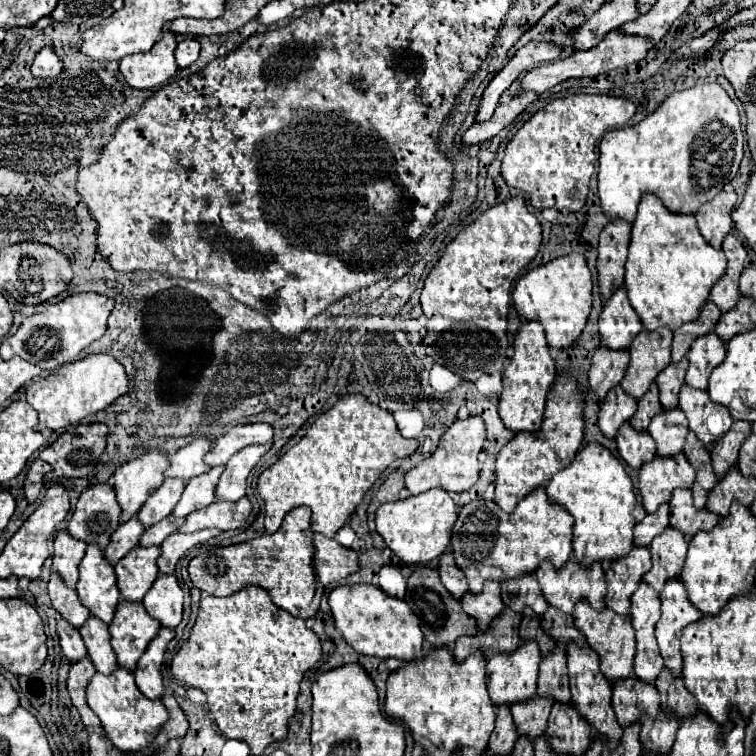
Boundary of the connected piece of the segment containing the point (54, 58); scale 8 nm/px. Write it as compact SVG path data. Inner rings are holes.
M43 47L31 67L35 77L55 77L63 71L63 61L59 59L59 55L53 51L53 47Z

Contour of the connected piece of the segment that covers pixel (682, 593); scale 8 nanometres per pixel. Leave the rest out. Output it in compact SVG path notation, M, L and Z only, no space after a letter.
M671 579L671 583L667 583L661 593L661 619L655 627L655 635L661 657L665 659L665 667L671 671L673 677L679 677L683 667L679 649L681 631L701 617L703 613L695 611L695 607L691 607L691 603L687 601L687 591L683 583L679 579Z

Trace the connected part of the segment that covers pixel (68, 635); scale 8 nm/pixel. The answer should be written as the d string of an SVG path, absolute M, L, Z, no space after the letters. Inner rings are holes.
M63 617L57 621L57 635L59 635L61 649L69 657L69 661L79 661L79 657L83 657L87 653L79 631L75 627L71 627L71 623L67 623L67 619L63 619Z

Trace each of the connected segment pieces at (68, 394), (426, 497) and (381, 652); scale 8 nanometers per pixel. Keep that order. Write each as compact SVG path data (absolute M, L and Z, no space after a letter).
M101 353L101 355L87 355L81 361L63 365L57 371L53 371L49 377L31 383L25 391L25 399L39 413L37 429L43 431L43 427L47 427L57 431L79 423L87 415L103 411L127 391L129 391L129 381L123 365L115 357Z
M431 489L403 501L385 503L377 509L375 515L377 533L385 539L387 547L405 565L425 565L431 559L439 557L451 541L455 521L457 521L457 507L449 497L449 493L443 489Z
M359 583L335 587L329 595L329 607L337 631L357 653L379 659L395 657L399 661L411 661L421 655L423 633L419 629L419 619L415 619L405 601L391 599L373 585Z

